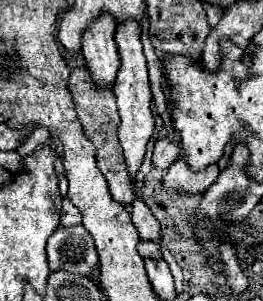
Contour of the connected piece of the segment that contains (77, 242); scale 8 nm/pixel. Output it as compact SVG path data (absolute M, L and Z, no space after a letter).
M58 226L46 246L50 272L68 270L72 274L90 276L98 268L98 254L92 236L84 226Z

